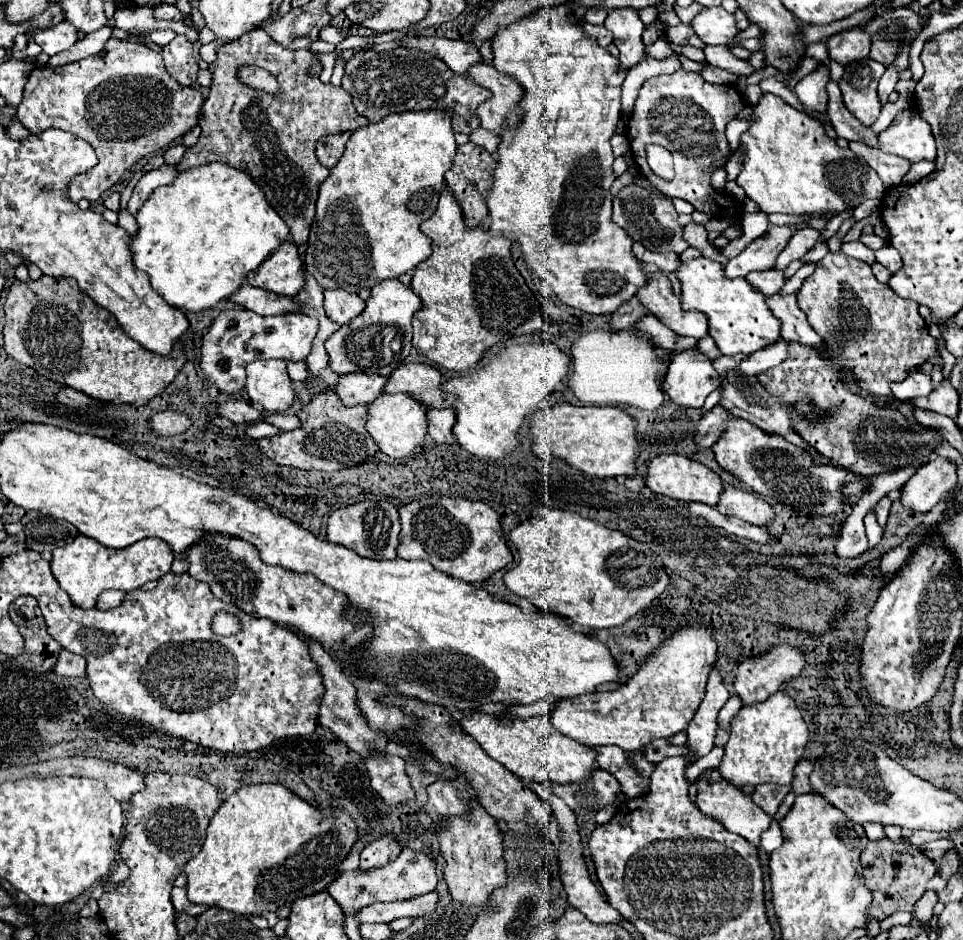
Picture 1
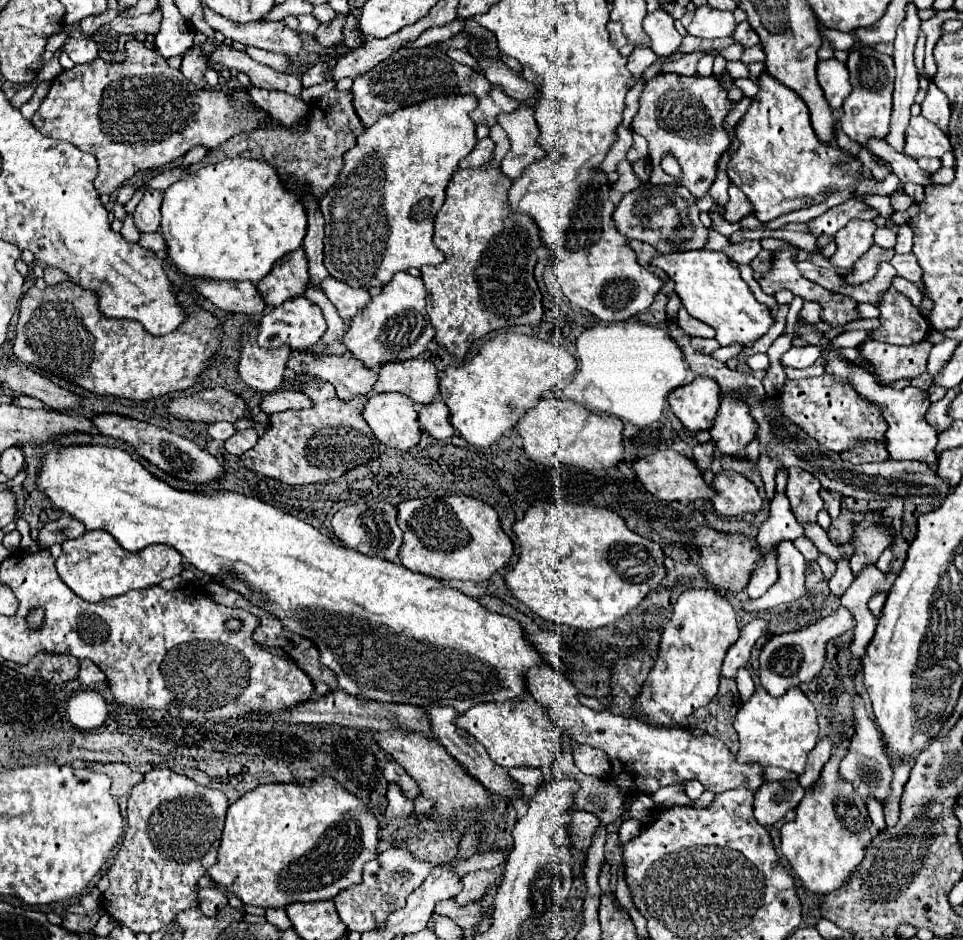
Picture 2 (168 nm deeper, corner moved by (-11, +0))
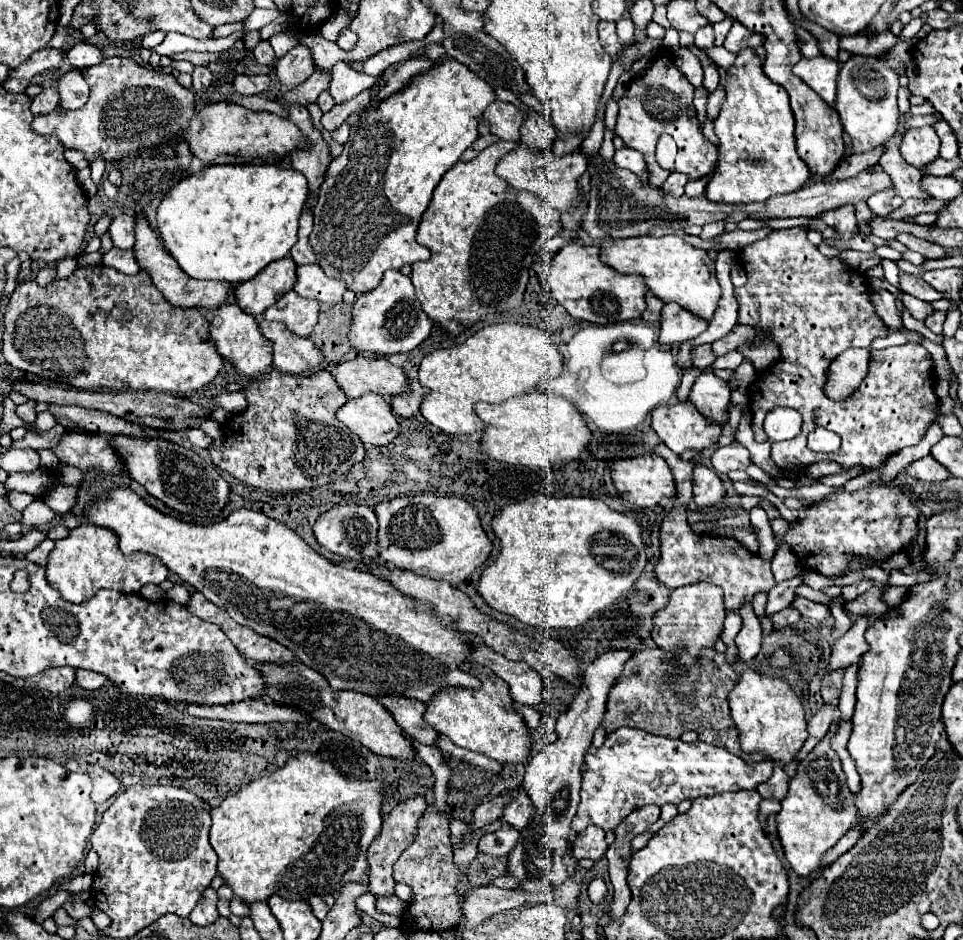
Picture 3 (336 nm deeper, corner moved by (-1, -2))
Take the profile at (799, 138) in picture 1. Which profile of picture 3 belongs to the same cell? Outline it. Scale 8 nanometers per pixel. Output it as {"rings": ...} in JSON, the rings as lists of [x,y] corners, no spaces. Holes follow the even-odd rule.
{"rings":[[[746,48],[736,56],[724,80],[726,102],[714,124],[720,140],[718,166],[706,186],[706,198],[732,206],[766,202],[772,196],[802,190],[812,174],[796,152],[794,114],[786,90],[762,72],[762,60]]]}

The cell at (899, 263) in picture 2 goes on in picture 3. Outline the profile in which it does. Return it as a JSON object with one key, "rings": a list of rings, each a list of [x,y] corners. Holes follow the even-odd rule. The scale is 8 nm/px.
{"rings":[[[900,272],[900,290],[906,294],[912,294],[924,302],[934,302],[940,298],[940,294],[920,276],[912,276],[912,274],[904,274]]]}

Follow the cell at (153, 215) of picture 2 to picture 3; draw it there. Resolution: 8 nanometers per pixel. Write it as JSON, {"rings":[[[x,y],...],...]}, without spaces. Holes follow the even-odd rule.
{"rings":[[[120,214],[120,216],[114,218],[108,232],[110,232],[112,242],[114,242],[116,248],[126,250],[126,248],[134,246],[134,240],[136,240],[134,224],[136,224],[136,216],[132,216],[132,214]]]}

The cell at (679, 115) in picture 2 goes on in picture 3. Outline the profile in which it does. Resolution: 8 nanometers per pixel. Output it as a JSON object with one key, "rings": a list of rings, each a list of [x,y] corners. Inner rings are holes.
{"rings":[[[670,56],[656,58],[650,70],[646,70],[646,74],[642,74],[640,78],[632,80],[626,88],[626,94],[618,100],[620,110],[614,132],[624,140],[628,148],[634,148],[644,154],[648,166],[648,184],[652,186],[662,186],[664,180],[670,176],[670,172],[660,168],[658,162],[654,160],[656,142],[664,132],[670,134],[678,144],[678,158],[674,168],[676,172],[682,172],[690,180],[696,180],[710,174],[716,168],[718,148],[702,134],[702,126],[696,116],[692,100],[694,100],[694,86],[684,78],[684,74],[680,74]]]}

